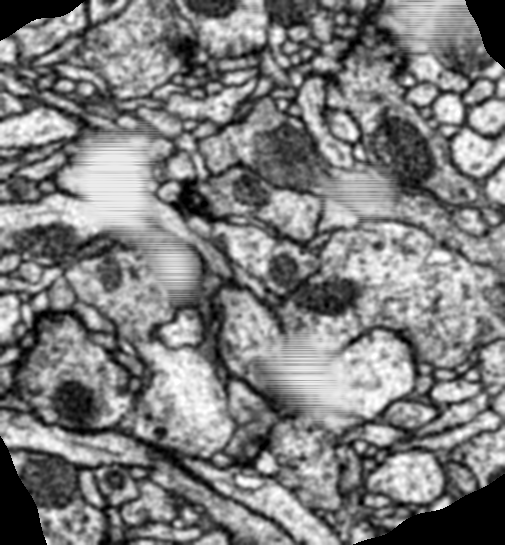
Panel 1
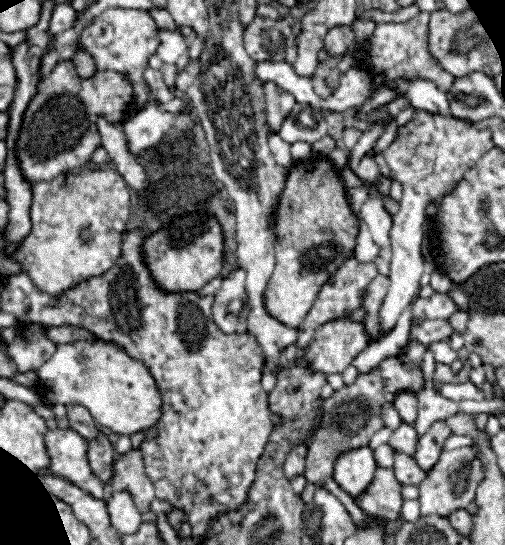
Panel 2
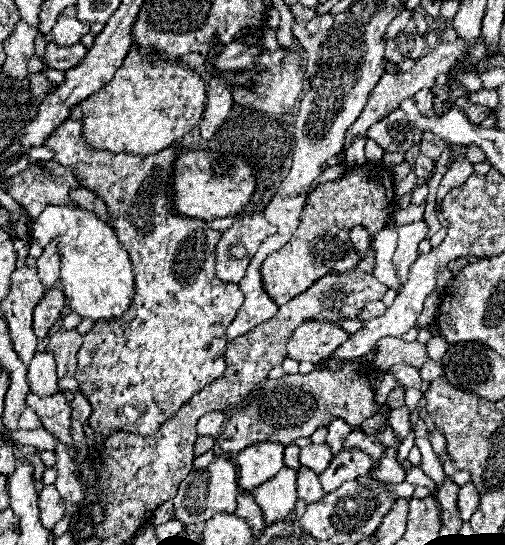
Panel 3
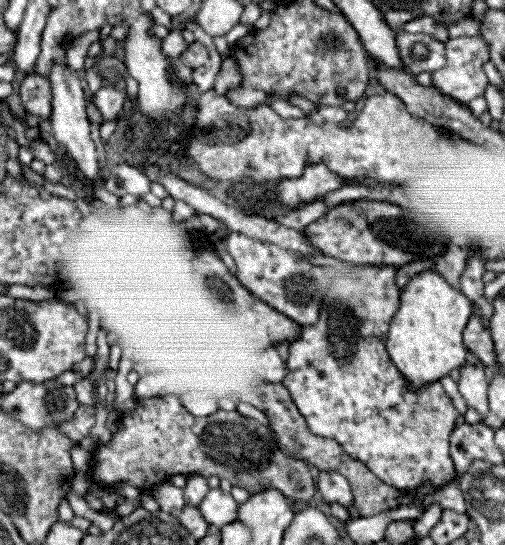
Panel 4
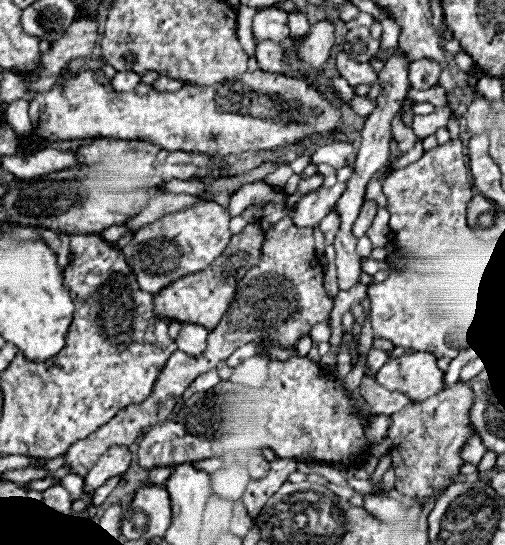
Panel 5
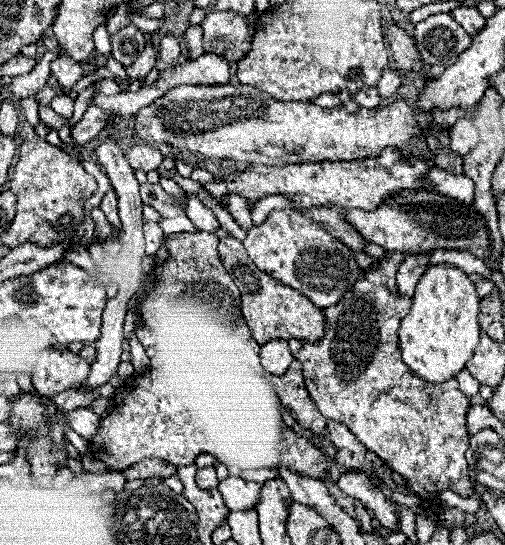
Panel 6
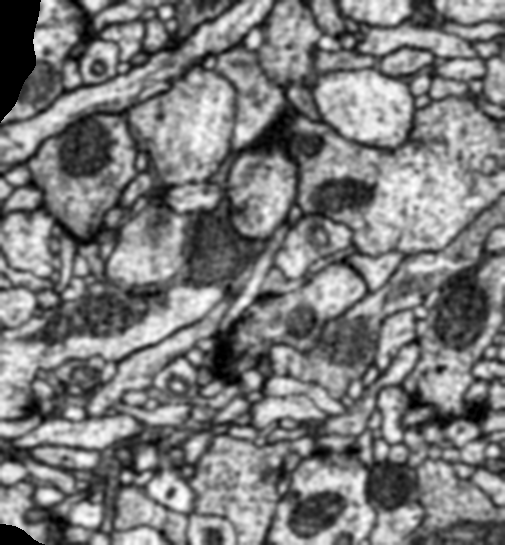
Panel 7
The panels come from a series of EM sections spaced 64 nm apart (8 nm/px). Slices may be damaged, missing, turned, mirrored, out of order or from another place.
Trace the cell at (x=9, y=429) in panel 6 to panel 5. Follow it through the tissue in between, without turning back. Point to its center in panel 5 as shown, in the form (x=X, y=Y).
(x=473, y=451)

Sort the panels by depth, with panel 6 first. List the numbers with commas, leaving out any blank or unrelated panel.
6, 5, 4, 1, 7, 3, 2

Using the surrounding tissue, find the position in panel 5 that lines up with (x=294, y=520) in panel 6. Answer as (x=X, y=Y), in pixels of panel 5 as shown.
(x=166, y=509)

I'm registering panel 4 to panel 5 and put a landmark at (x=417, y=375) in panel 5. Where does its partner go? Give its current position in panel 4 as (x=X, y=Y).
(x=40, y=400)

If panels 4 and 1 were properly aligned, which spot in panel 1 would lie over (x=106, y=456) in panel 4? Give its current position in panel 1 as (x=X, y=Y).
(x=361, y=27)

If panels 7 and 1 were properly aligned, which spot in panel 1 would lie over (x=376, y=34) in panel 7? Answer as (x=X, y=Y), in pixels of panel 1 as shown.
(x=390, y=444)

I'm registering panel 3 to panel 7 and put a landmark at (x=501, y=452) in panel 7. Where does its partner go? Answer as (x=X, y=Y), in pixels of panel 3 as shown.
(x=415, y=466)

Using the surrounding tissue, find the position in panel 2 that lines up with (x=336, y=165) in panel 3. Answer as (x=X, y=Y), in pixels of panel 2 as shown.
(x=274, y=182)

